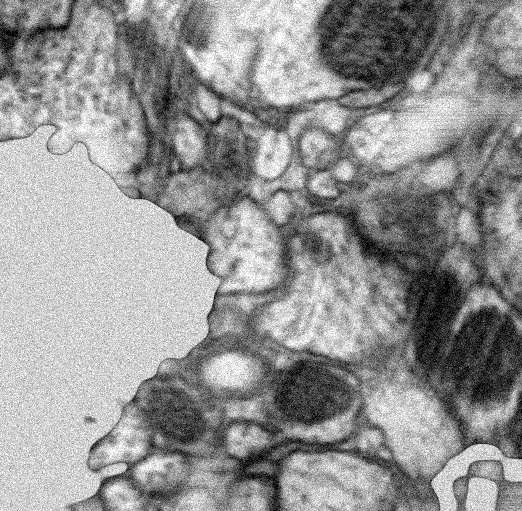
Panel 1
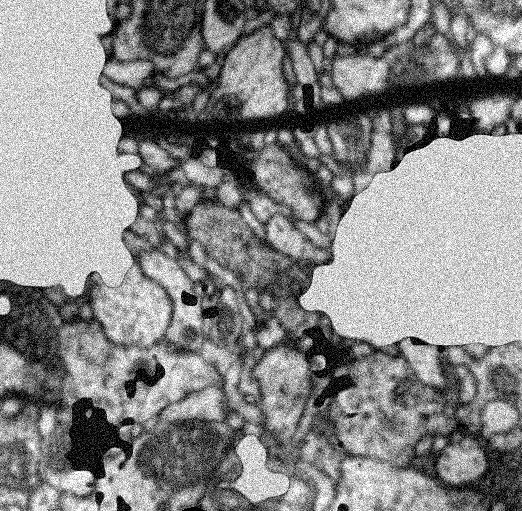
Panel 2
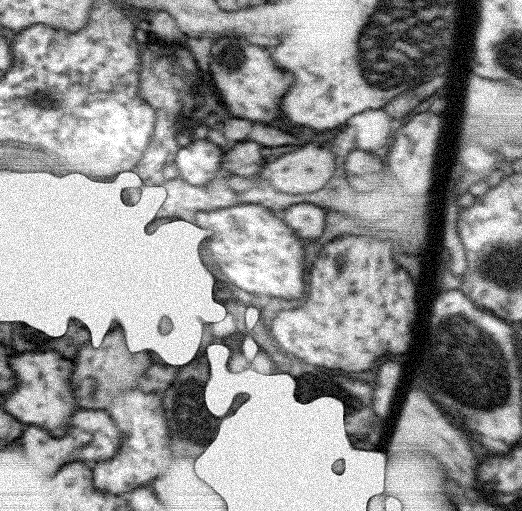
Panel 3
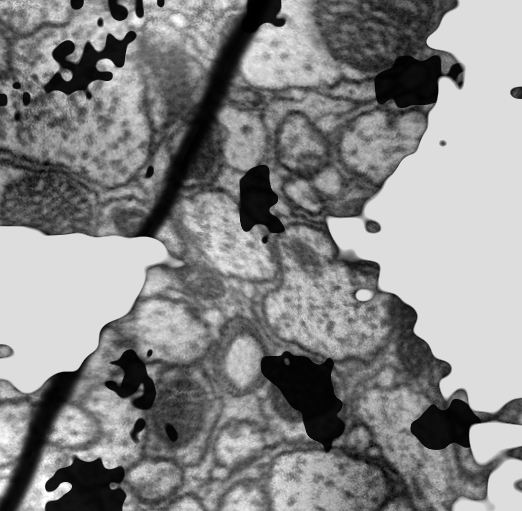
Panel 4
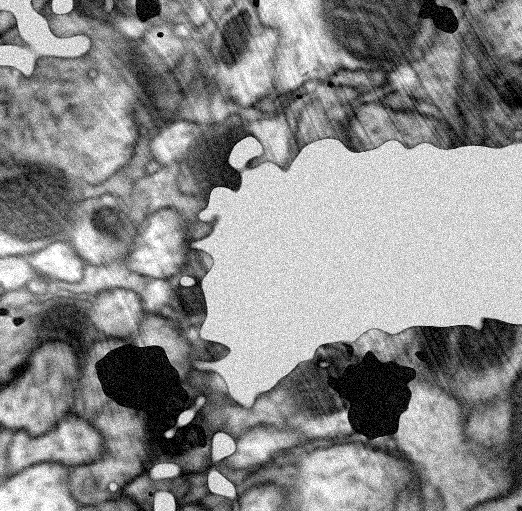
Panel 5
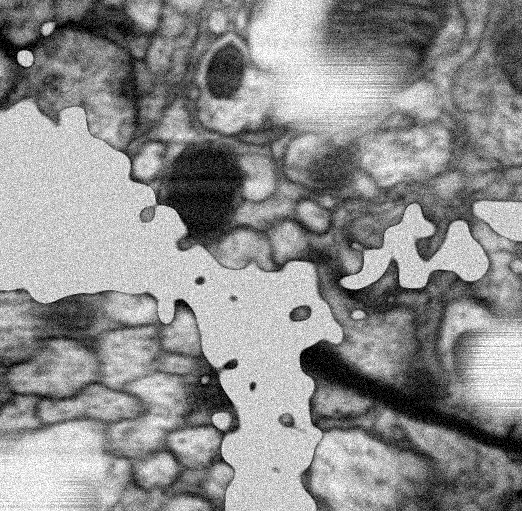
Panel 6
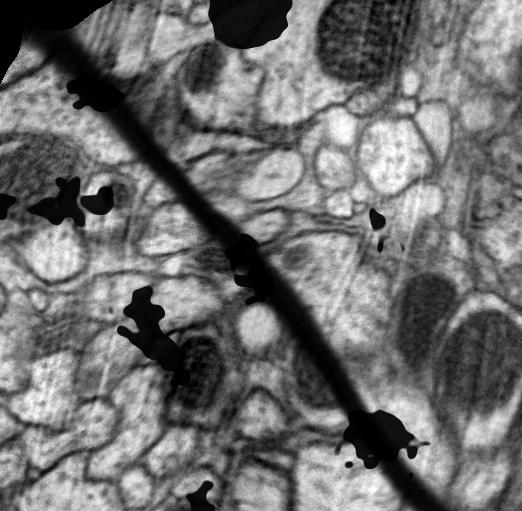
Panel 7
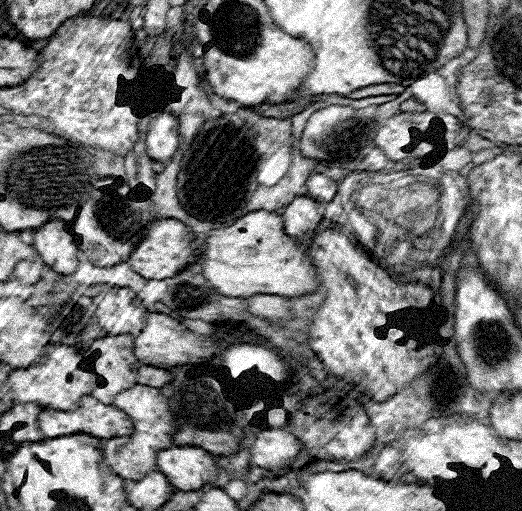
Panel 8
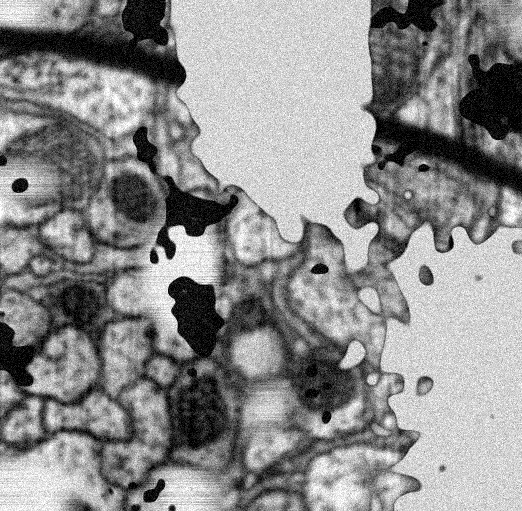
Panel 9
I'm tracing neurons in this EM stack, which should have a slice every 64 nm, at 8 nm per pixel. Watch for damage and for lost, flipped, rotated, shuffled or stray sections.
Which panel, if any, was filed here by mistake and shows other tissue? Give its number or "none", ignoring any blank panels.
2

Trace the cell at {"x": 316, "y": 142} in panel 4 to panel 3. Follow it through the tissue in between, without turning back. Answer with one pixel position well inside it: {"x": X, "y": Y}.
{"x": 360, "y": 164}

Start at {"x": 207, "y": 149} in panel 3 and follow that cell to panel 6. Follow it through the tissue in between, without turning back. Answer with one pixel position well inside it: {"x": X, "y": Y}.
{"x": 148, "y": 164}

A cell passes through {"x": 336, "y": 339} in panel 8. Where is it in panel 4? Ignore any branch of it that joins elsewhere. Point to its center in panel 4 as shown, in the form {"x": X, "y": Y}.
{"x": 328, "y": 306}

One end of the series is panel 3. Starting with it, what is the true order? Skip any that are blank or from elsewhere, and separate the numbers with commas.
3, 7, 1, 4, 5, 9, 6, 8

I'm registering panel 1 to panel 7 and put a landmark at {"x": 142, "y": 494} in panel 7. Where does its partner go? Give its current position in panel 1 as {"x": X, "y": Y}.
{"x": 127, "y": 505}

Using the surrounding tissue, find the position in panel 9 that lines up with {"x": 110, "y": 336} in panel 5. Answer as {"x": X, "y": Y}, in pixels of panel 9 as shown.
{"x": 123, "y": 315}

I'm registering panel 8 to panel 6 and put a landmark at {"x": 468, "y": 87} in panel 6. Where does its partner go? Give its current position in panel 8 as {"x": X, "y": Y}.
{"x": 471, "y": 85}

